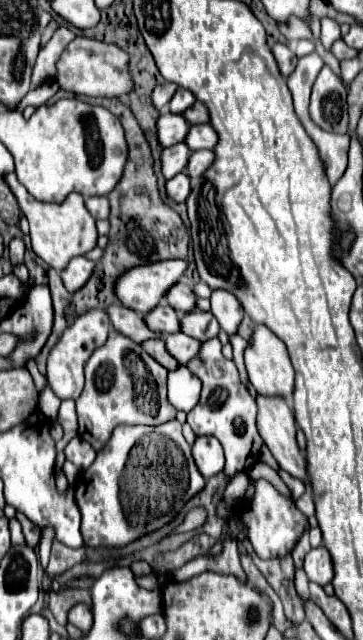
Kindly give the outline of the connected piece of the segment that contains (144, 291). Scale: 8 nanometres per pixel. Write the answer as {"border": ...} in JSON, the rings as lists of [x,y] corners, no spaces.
{"border":[[[164,260],[146,266],[136,266],[122,274],[116,282],[116,296],[138,314],[154,310],[164,294],[184,276],[186,260]]]}

